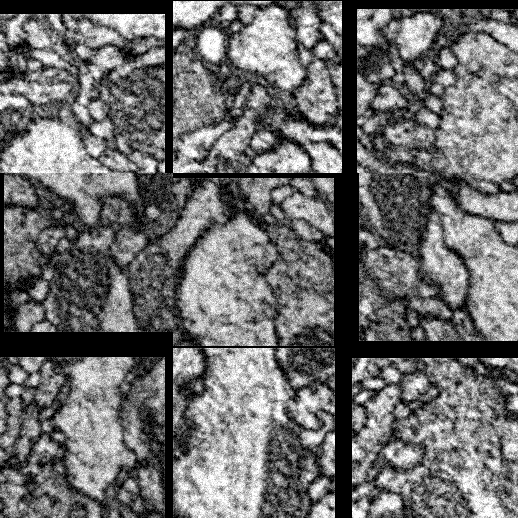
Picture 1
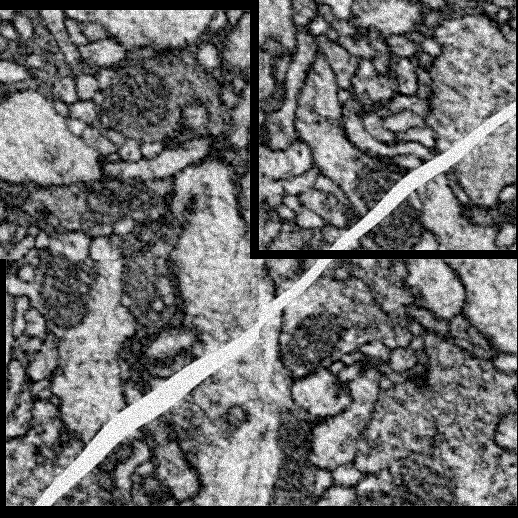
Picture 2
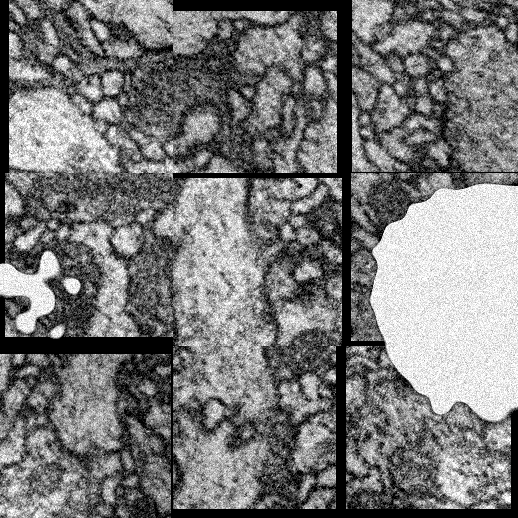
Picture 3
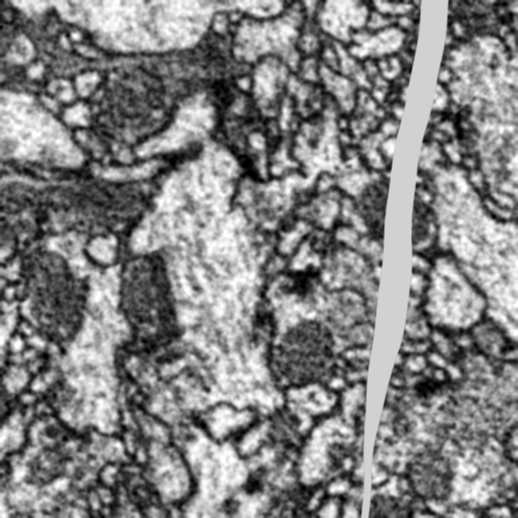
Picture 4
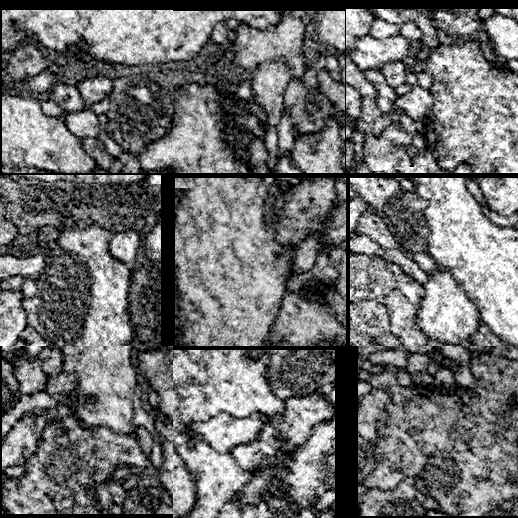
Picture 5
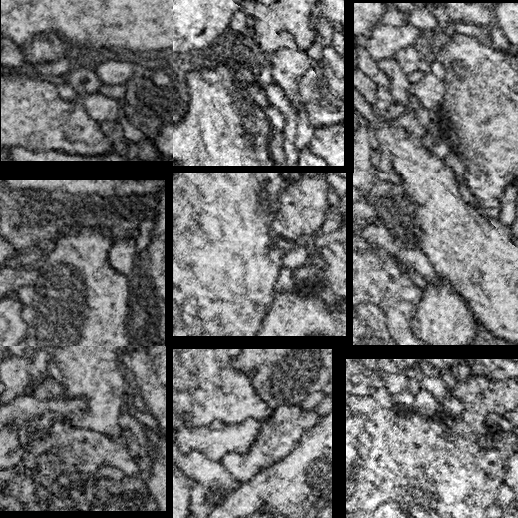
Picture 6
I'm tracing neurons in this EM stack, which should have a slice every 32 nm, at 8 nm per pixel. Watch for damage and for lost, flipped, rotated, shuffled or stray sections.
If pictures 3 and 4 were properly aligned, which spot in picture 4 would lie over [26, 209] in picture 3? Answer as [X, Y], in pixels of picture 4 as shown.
[0, 220]

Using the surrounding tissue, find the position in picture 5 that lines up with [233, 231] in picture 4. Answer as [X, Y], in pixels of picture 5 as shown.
[251, 241]

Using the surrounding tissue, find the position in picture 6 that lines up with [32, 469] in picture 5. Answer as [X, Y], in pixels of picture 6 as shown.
[18, 473]

